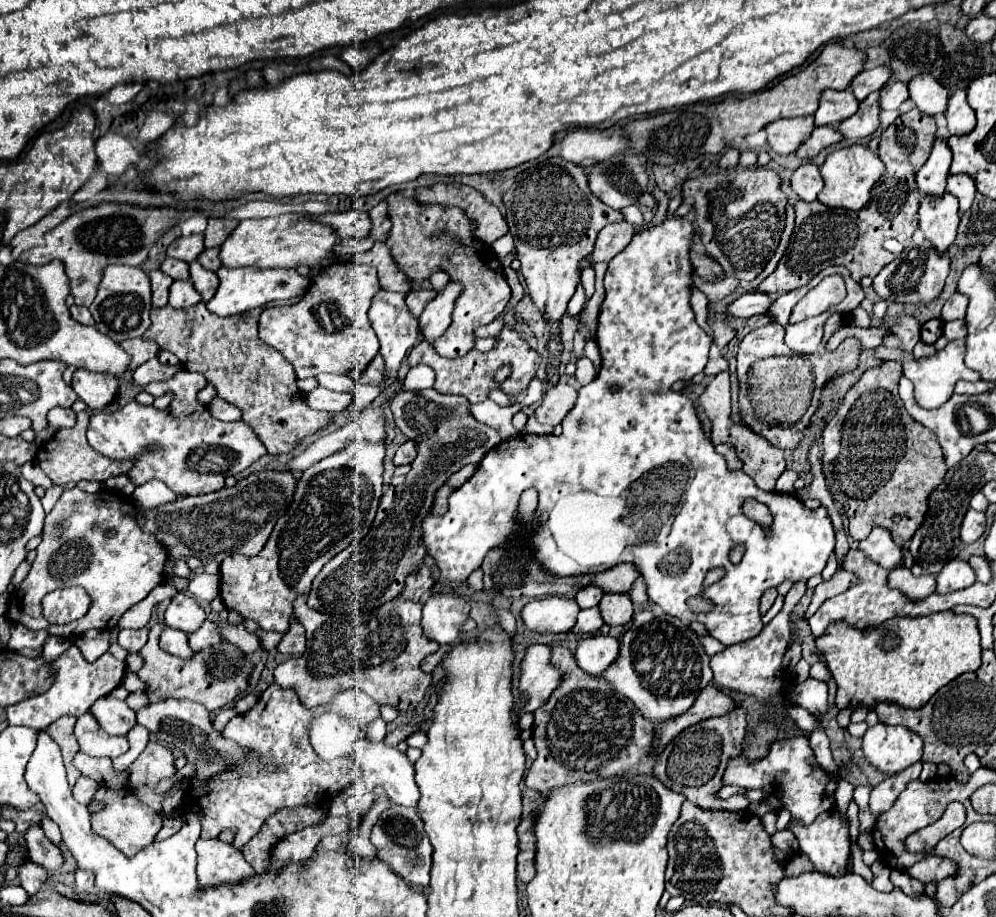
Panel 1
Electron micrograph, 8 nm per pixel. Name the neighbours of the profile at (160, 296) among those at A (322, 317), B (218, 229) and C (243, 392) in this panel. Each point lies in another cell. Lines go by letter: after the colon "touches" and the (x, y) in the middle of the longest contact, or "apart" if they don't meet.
A: apart
B: apart
C: touches (160, 306)

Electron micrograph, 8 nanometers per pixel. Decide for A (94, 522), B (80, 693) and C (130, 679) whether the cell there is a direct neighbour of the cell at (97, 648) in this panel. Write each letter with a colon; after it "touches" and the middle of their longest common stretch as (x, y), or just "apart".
A: touches (90, 629)
B: touches (83, 655)
C: apart

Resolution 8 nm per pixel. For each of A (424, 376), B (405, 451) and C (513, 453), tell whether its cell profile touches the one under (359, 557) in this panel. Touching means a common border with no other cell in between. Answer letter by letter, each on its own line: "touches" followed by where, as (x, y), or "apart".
A: touches (415, 390)
B: touches (415, 448)
C: touches (422, 534)

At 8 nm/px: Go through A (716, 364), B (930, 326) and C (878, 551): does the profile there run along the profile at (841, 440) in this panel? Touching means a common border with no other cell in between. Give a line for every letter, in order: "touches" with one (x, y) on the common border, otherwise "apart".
A: apart
B: apart
C: touches (883, 528)

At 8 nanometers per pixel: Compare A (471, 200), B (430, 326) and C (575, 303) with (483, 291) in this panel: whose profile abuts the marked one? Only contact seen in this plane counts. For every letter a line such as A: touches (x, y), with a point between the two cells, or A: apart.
A: touches (462, 213)
B: touches (452, 308)
C: apart

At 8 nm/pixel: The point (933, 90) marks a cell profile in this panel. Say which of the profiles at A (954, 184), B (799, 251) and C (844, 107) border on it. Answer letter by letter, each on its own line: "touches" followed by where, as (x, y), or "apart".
A: apart
B: touches (923, 112)
C: apart

